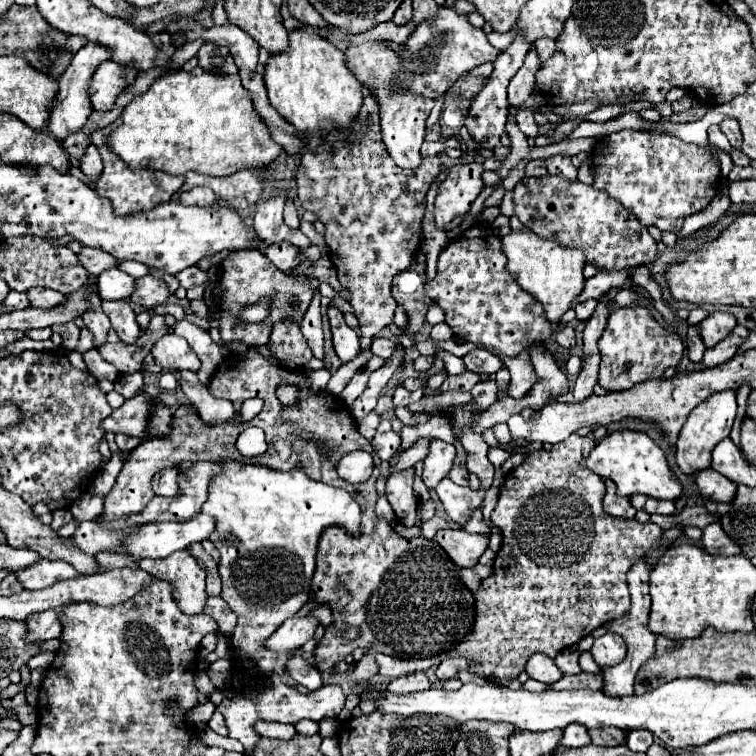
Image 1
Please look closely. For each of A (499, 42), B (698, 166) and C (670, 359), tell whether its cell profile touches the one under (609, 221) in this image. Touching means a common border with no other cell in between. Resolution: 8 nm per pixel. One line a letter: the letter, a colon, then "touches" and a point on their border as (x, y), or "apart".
A: apart
B: touches (621, 204)
C: apart

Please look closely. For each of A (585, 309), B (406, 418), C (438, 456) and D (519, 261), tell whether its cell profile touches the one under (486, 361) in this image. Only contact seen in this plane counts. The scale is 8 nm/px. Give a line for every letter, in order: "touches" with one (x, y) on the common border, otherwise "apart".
A: apart
B: apart
C: apart
D: apart

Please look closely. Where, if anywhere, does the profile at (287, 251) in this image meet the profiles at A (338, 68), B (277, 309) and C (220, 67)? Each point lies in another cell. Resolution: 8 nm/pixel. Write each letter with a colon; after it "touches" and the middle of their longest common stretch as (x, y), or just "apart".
A: apart
B: touches (272, 263)
C: apart

